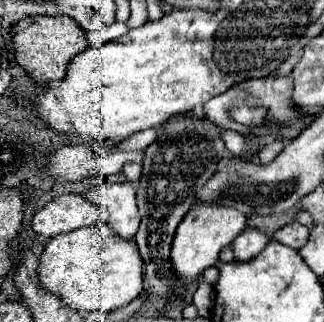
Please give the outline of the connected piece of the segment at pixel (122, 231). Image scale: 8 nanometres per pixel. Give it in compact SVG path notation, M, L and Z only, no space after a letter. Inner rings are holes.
M104 182L96 188L92 188L86 194L88 200L92 200L92 204L102 206L108 210L108 218L102 218L118 236L122 238L134 238L134 234L140 228L140 210L136 206L136 190L130 182Z

